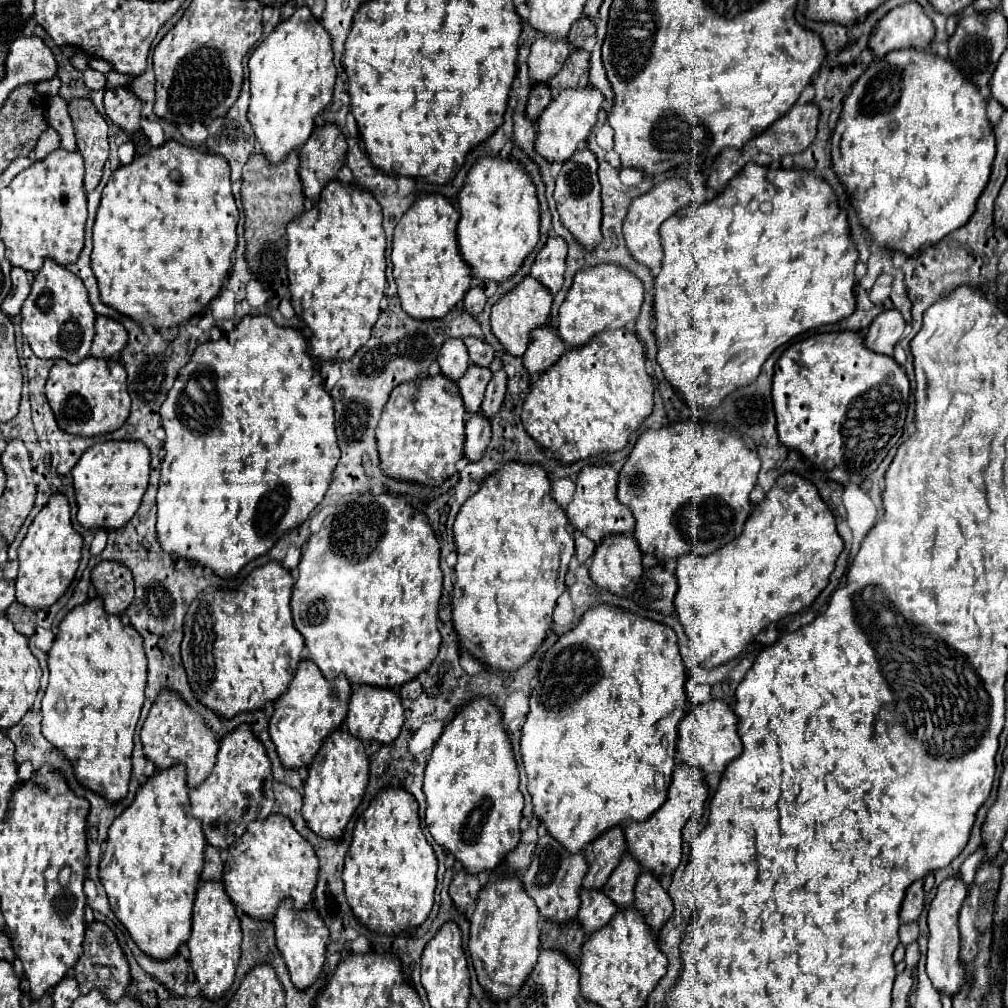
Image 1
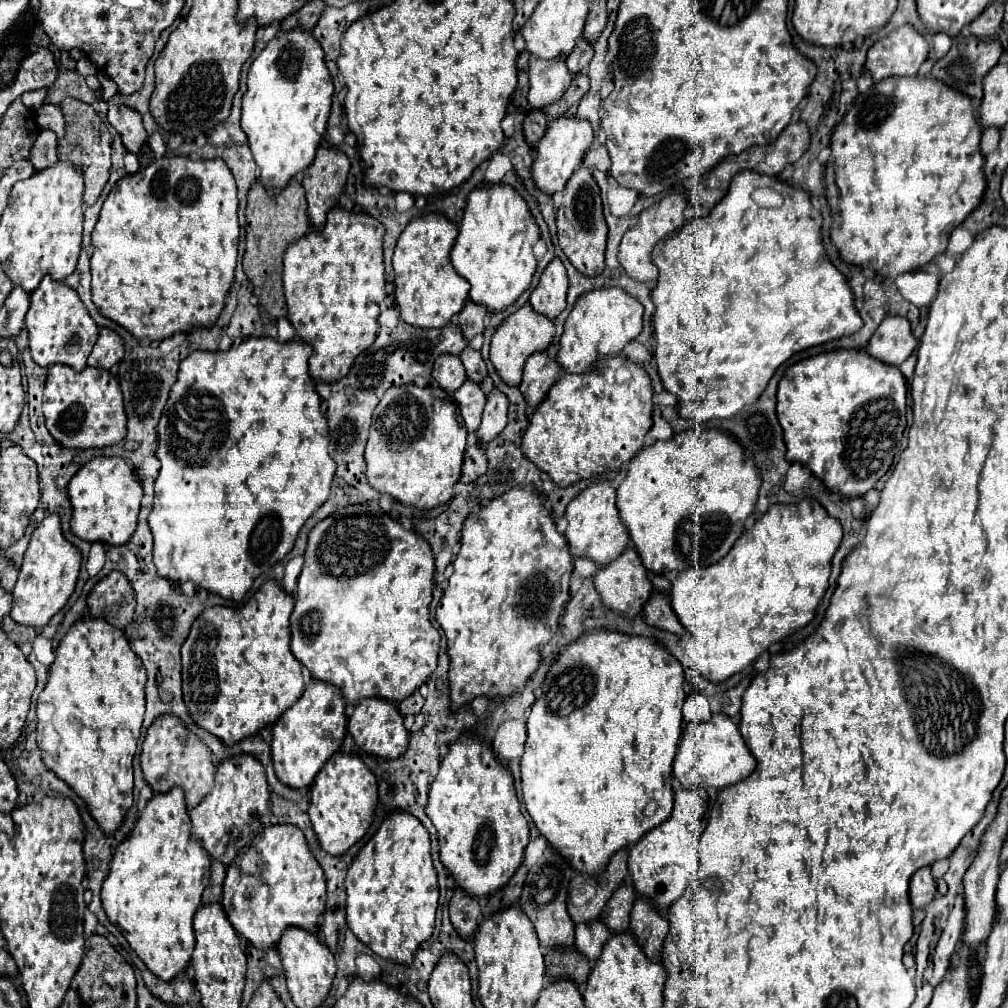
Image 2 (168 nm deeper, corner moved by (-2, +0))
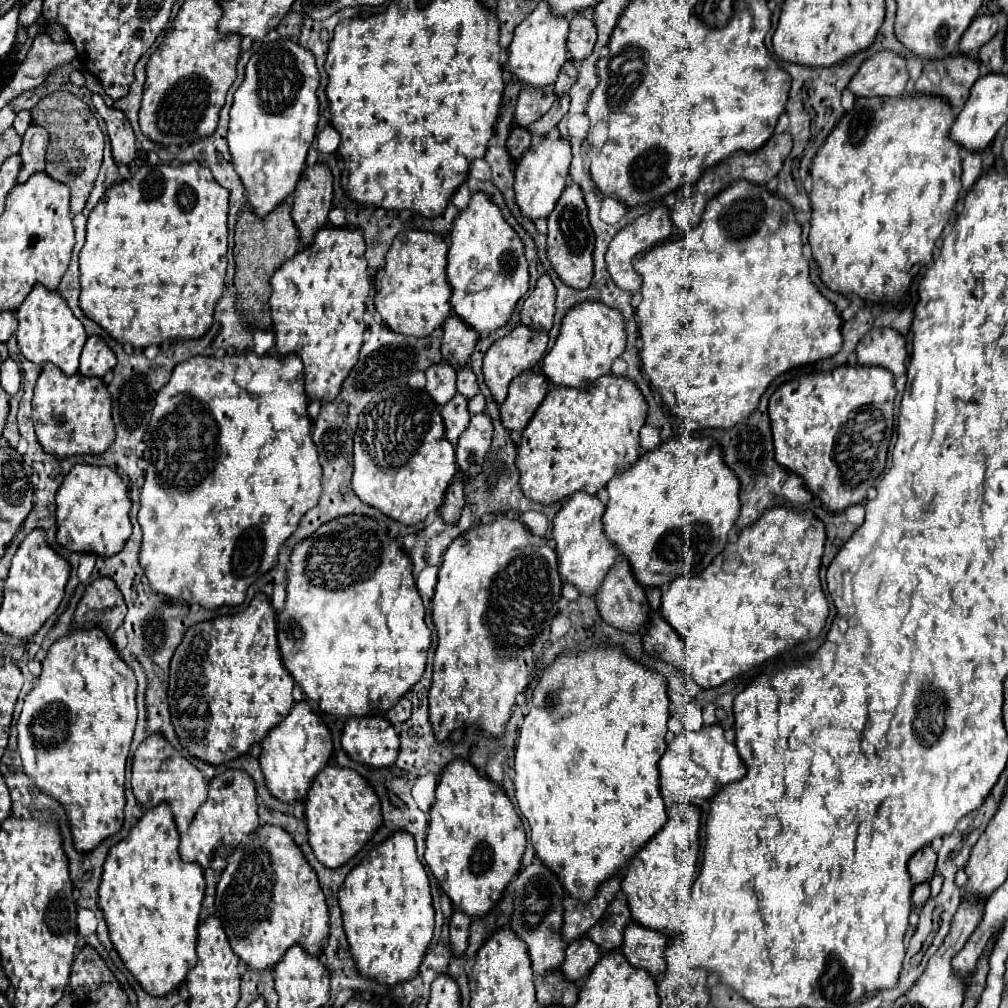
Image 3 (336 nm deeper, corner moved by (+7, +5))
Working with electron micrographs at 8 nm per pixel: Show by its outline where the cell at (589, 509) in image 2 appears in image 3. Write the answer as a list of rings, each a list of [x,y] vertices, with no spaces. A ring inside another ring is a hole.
[[[576,492],[554,518],[552,538],[556,540],[558,572],[562,576],[562,582],[576,586],[578,592],[586,596],[596,596],[606,574],[620,560],[620,552],[604,538],[602,514],[604,514],[604,504],[596,496],[590,496],[586,492]]]

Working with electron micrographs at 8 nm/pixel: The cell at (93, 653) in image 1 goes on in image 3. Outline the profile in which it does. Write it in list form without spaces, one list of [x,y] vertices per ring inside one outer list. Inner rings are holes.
[[[74,630],[66,638],[60,638],[58,642],[54,642],[46,660],[42,662],[42,674],[38,678],[38,684],[24,698],[24,708],[22,708],[20,722],[18,722],[18,750],[22,754],[24,772],[32,778],[32,782],[36,784],[36,788],[40,792],[52,796],[56,802],[62,804],[62,808],[66,810],[68,824],[70,824],[74,848],[80,854],[86,854],[86,852],[94,850],[102,840],[106,840],[108,836],[114,836],[122,828],[124,804],[126,804],[126,800],[124,800],[124,776],[126,776],[126,760],[128,760],[128,752],[130,752],[130,744],[132,744],[132,736],[134,736],[134,726],[136,726],[136,714],[138,714],[138,710],[136,710],[136,678],[134,678],[134,672],[118,656],[118,652],[114,650],[114,644],[108,638],[104,638],[104,634],[100,634],[100,630]]]

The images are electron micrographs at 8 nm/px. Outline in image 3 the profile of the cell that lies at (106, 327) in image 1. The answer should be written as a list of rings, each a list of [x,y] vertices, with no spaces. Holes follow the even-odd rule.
[[[90,336],[80,356],[80,374],[104,378],[106,372],[110,372],[114,366],[116,366],[114,352],[106,346],[102,338]]]

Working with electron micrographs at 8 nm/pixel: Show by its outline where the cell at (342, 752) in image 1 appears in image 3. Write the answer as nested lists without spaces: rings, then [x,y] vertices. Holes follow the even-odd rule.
[[[326,766],[306,796],[306,824],[308,824],[308,842],[318,858],[318,862],[326,868],[340,868],[346,864],[362,846],[374,836],[378,826],[382,824],[380,800],[376,792],[360,774],[350,768]]]

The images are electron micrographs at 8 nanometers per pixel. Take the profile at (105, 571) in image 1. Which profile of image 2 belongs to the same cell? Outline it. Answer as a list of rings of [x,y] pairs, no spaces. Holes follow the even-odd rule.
[[[111,571],[103,577],[87,597],[91,617],[101,617],[113,627],[125,629],[135,611],[135,593],[121,571]]]

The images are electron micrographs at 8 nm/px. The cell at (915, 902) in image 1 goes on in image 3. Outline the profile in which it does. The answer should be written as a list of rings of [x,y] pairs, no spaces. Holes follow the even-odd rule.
[[[924,846],[918,852],[914,852],[908,862],[908,872],[910,872],[912,882],[920,884],[920,882],[930,880],[934,866],[936,866],[936,852],[932,850],[932,846]]]

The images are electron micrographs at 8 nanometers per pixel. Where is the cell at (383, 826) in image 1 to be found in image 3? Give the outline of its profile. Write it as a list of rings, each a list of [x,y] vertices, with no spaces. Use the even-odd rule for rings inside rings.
[[[392,834],[392,838],[378,844],[344,880],[340,888],[340,908],[344,918],[344,930],[350,942],[350,952],[364,978],[376,980],[384,986],[394,986],[416,978],[422,958],[434,936],[434,908],[430,898],[430,884],[424,866],[416,856],[416,846],[410,834]]]

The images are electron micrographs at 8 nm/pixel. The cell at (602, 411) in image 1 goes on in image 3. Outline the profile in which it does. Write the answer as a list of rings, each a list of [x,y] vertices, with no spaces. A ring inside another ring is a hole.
[[[612,374],[598,378],[586,392],[578,388],[556,388],[550,386],[548,396],[542,406],[538,406],[530,424],[522,432],[522,440],[518,446],[516,466],[520,470],[520,488],[526,498],[540,504],[554,504],[568,500],[574,492],[596,494],[604,488],[610,478],[628,470],[642,454],[638,432],[646,422],[646,400],[636,388],[636,384],[628,378],[616,378]]]

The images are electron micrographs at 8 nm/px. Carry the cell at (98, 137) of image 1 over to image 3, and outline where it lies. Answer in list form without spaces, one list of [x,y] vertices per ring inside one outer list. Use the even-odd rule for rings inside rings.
[[[54,92],[42,98],[32,110],[34,126],[42,126],[48,130],[50,144],[46,152],[46,174],[70,188],[70,206],[72,212],[82,212],[86,200],[94,188],[94,180],[98,176],[102,164],[102,150],[104,150],[104,134],[92,116],[90,108],[70,92]]]

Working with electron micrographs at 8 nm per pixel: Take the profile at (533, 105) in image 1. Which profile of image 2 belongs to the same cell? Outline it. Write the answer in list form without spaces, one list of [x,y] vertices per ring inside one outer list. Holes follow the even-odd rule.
[[[531,109],[529,115],[523,121],[523,133],[529,145],[535,145],[537,139],[541,139],[541,135],[547,129],[547,115],[543,113],[543,109]]]

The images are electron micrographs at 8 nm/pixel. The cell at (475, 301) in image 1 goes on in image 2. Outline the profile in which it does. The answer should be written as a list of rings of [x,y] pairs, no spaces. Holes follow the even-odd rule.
[[[471,301],[465,303],[463,311],[459,313],[459,325],[461,325],[463,335],[467,339],[473,339],[475,335],[483,333],[483,329],[485,329],[485,323],[483,323],[485,313],[487,313],[487,309],[483,305],[471,303]]]

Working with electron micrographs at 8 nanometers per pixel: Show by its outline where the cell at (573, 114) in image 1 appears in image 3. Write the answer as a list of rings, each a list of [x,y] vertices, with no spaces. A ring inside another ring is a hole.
[[[554,136],[536,140],[528,148],[524,158],[520,158],[520,162],[516,164],[516,170],[514,170],[514,178],[516,178],[514,192],[516,192],[516,204],[524,218],[536,222],[538,218],[548,218],[552,214],[560,194],[566,188],[570,160],[572,160],[572,152],[570,152],[568,140],[554,138]]]

